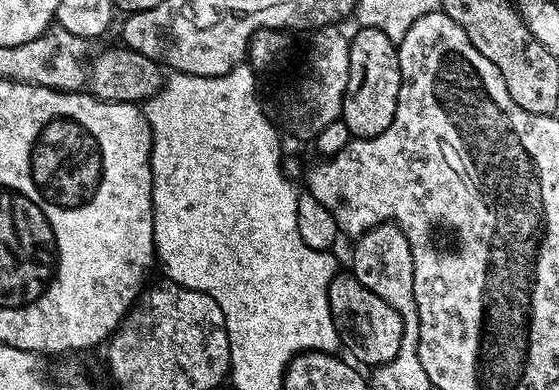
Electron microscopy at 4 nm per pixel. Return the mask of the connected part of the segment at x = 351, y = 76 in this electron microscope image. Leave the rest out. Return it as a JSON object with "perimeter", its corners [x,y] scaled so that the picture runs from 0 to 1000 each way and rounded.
{"perimeter":[[[640,69],[626,100],[626,164],[623,167],[623,228],[612,262],[610,310],[626,333],[628,349],[669,356],[694,321],[708,290],[716,249],[719,190],[707,103],[694,97],[671,69]]]}

